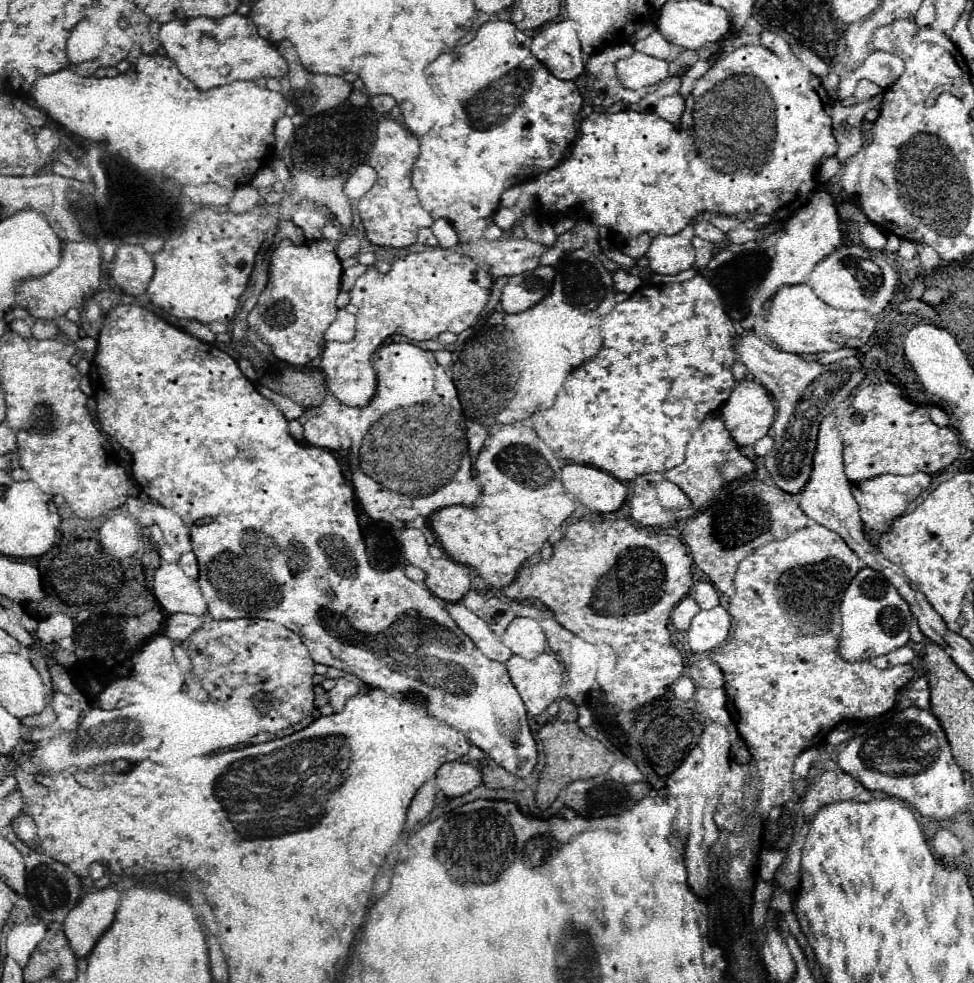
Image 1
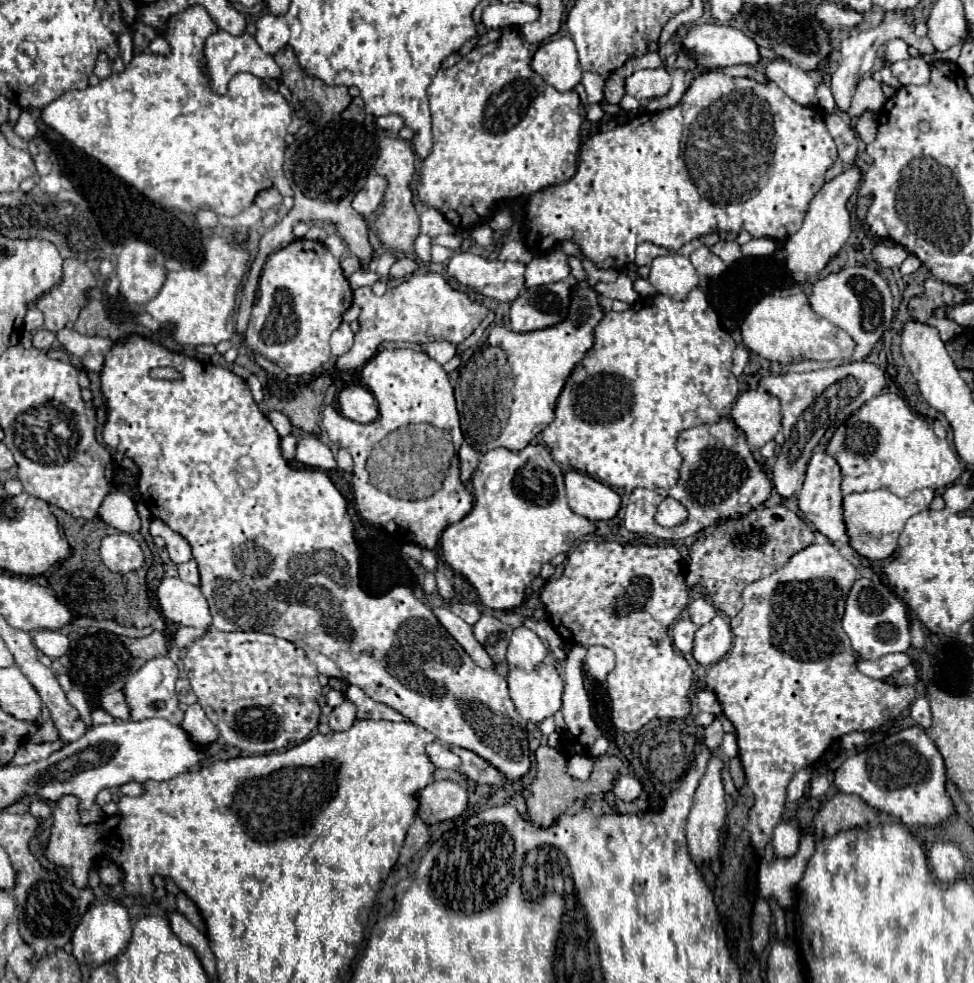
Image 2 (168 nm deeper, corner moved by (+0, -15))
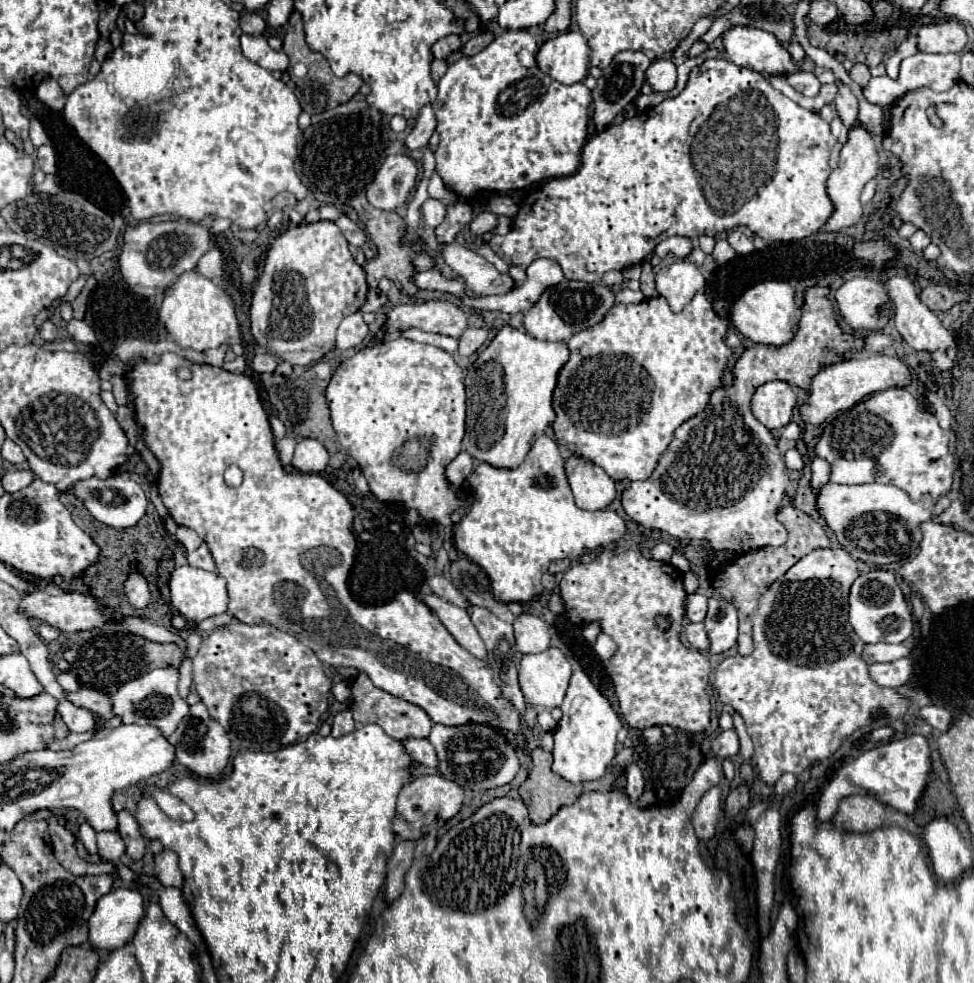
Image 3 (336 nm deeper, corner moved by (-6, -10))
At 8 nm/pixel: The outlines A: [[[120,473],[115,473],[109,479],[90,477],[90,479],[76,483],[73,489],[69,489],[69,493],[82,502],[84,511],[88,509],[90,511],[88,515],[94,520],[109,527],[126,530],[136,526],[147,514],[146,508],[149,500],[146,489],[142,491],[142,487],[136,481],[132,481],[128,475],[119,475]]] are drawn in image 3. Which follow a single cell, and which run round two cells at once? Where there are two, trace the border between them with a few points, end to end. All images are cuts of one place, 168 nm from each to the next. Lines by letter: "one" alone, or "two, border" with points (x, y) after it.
A: one

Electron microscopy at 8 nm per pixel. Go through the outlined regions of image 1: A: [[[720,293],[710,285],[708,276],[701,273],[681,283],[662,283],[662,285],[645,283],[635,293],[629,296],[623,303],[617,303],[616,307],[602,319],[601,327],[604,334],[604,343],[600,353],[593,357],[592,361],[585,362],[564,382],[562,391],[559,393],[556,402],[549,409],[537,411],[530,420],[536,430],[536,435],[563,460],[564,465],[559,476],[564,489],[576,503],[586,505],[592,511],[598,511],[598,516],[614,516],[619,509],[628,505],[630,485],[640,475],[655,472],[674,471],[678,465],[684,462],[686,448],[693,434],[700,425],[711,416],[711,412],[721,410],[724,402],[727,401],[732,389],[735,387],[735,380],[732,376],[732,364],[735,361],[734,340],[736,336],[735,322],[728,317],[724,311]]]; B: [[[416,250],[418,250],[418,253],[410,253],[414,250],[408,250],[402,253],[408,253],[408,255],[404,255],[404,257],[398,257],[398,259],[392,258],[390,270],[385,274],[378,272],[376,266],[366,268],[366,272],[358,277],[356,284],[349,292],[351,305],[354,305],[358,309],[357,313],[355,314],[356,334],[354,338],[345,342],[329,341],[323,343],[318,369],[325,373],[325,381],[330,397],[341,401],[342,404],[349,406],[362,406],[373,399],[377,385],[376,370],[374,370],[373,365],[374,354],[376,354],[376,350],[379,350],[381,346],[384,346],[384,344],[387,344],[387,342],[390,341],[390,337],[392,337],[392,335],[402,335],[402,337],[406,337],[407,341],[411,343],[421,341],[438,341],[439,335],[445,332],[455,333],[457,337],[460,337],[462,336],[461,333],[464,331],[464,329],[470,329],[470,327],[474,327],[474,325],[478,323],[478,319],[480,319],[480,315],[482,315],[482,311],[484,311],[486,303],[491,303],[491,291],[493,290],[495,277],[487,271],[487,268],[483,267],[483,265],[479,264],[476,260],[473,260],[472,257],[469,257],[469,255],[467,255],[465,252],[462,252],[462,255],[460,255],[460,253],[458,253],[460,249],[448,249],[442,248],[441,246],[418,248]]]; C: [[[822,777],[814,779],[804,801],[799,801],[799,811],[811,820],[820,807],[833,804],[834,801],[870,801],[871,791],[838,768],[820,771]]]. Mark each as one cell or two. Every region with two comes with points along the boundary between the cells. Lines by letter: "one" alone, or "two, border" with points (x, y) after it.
A: two, border (564, 463), (589, 464), (609, 472), (628, 483)
B: one
C: one

